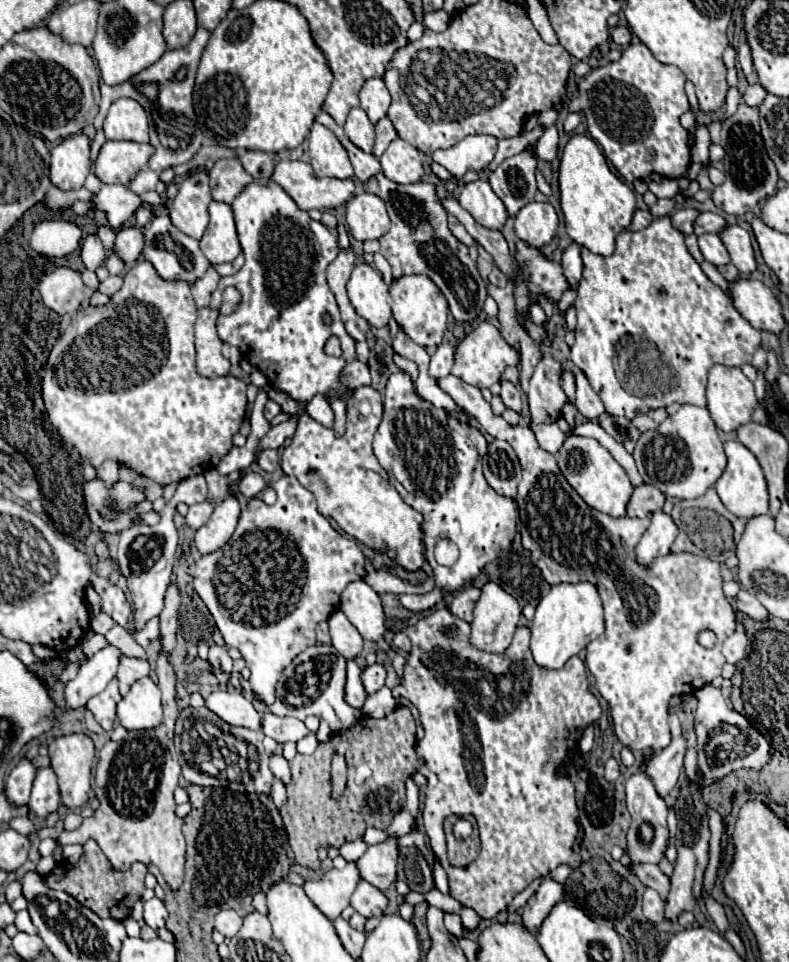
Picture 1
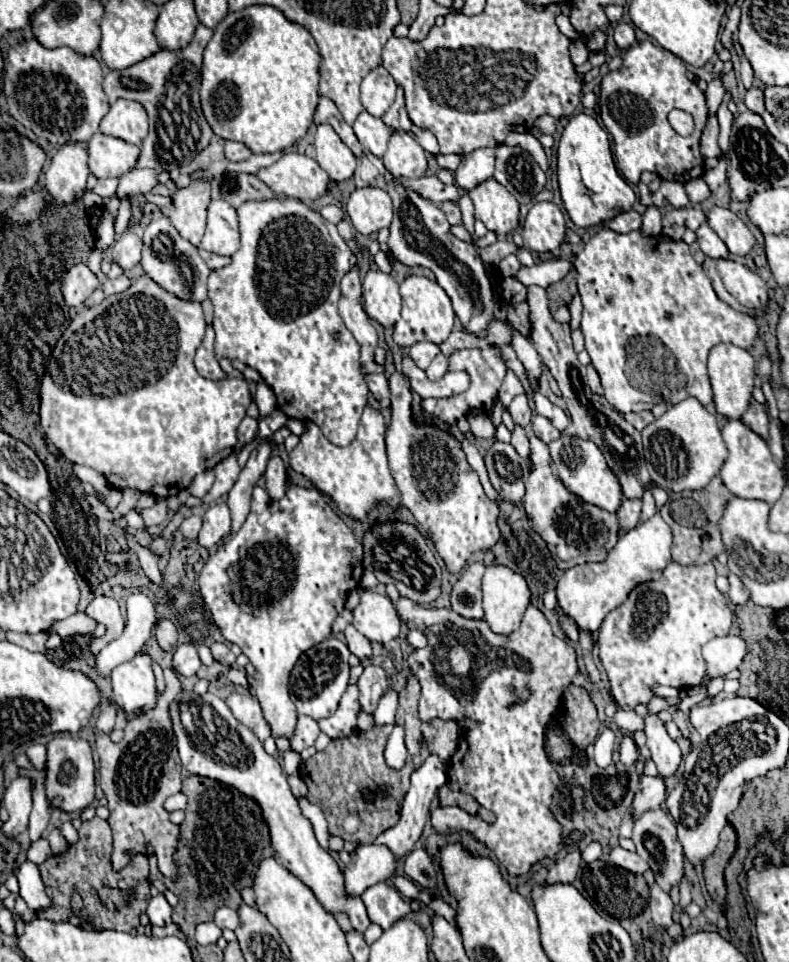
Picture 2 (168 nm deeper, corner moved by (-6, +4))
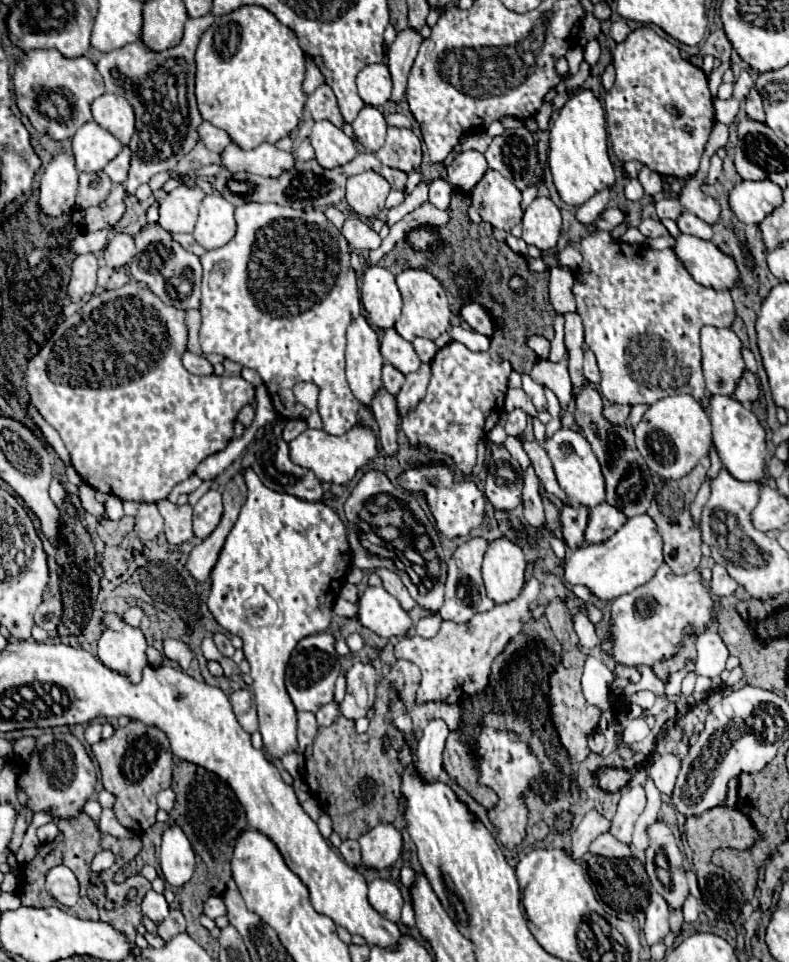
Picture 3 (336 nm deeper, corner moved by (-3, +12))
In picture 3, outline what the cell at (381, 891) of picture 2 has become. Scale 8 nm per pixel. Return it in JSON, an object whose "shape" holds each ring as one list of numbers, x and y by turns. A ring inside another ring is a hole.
{"shape":[[382,878,372,880,368,884,368,900,374,906,374,910,380,912,390,922,400,920,400,910,402,910,404,900,398,886,392,884,390,880,382,880]]}

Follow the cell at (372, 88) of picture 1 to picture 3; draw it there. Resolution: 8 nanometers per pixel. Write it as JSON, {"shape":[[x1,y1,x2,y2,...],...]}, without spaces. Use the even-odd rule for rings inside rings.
{"shape":[[370,64,358,74,358,94,370,106,384,106,392,94,392,80,386,64]]}

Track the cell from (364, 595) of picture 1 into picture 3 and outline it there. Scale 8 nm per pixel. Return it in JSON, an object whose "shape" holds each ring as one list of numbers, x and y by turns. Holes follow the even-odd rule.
{"shape":[[368,586,360,596,358,622,382,638,404,636,412,628,412,618,400,606,400,602,386,592,384,586]]}

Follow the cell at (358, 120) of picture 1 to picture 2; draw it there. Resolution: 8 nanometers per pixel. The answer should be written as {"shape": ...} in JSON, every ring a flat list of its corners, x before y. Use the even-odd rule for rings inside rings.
{"shape":[[363,110,357,116,353,130,355,130,355,134,357,134,357,138,359,138,359,142,363,144,365,150,375,154,377,158,383,158,387,144,389,144,389,138,391,138,391,132,383,124,381,118,375,118,375,116,371,116,369,112]]}

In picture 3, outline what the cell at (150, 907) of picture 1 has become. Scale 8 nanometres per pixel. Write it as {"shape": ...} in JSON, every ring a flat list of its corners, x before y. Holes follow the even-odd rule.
{"shape":[[150,890,142,900,142,914,148,916,154,924,160,924,168,916,168,904,162,894]]}

